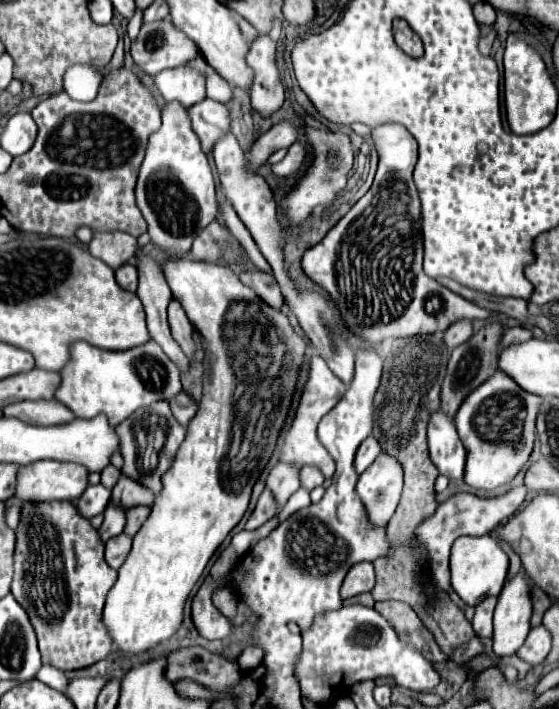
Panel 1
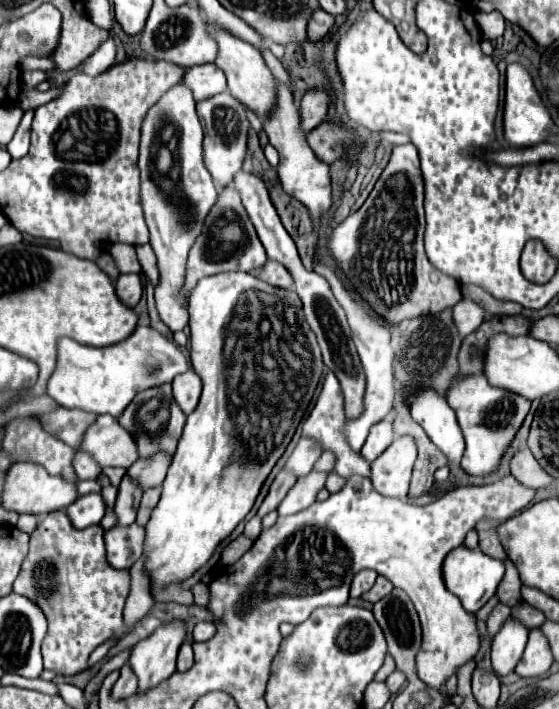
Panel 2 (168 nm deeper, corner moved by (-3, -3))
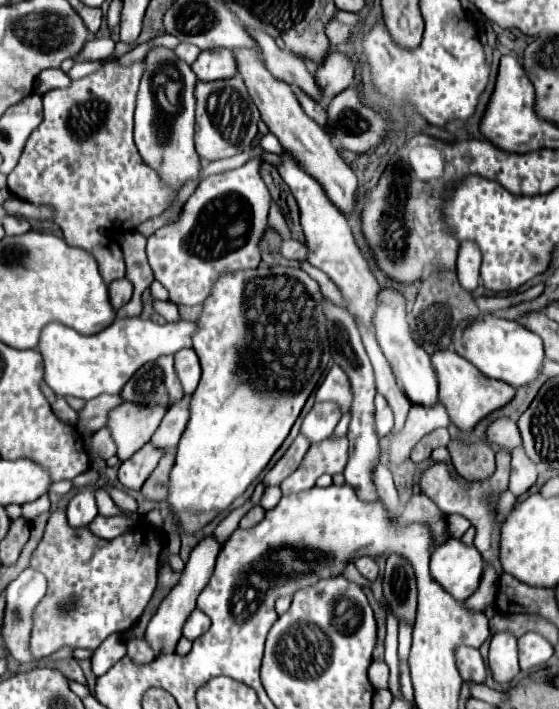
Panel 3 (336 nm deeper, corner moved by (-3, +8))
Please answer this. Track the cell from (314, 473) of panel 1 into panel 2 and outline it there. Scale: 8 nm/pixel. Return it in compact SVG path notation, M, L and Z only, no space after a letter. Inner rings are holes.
M330 451L322 453L322 457L316 461L314 465L314 471L324 471L324 473L330 473L334 469L334 455Z

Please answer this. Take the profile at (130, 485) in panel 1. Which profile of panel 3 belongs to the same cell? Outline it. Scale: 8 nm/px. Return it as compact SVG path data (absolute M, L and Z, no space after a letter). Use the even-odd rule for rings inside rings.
M186 394L184 400L180 400L180 404L174 404L166 416L162 418L162 424L158 426L158 430L152 436L152 444L164 448L164 450L176 450L178 440L188 424L188 402L190 396Z

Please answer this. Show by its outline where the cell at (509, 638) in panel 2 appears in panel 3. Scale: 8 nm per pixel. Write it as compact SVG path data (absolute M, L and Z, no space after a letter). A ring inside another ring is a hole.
M496 634L490 642L488 666L494 682L506 684L518 676L518 642L512 634Z

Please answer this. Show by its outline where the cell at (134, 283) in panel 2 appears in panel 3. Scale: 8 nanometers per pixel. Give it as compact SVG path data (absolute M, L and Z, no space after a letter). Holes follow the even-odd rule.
M122 278L122 280L114 280L110 286L108 286L108 294L110 294L110 300L112 300L112 308L122 308L130 298L132 298L132 284Z

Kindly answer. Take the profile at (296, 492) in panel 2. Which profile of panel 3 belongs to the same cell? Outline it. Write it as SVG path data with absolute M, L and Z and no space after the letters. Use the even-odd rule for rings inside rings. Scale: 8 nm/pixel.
M328 436L328 440L322 440L320 444L312 444L306 452L300 468L292 472L282 484L282 494L294 494L300 490L308 490L316 484L316 480L322 474L342 474L344 466L348 462L348 438L342 436L336 440L336 436Z

